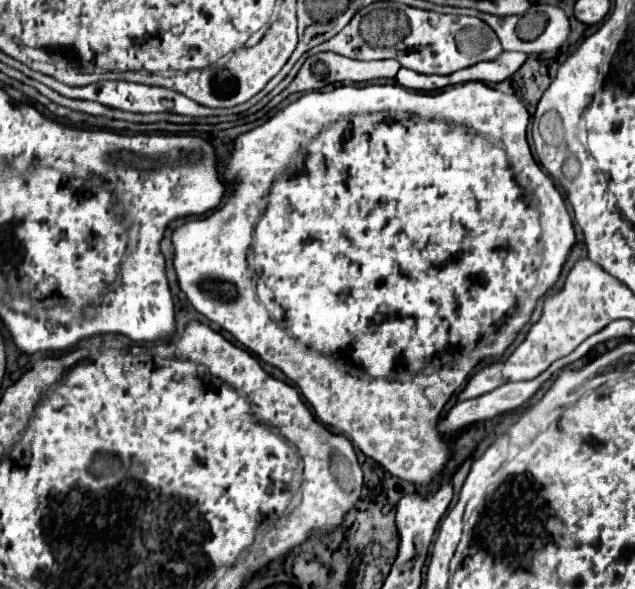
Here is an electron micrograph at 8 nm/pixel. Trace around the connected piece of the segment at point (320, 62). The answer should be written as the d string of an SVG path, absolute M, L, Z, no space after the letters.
M322 51L322 53L316 53L316 55L310 55L304 65L300 67L298 75L294 77L294 81L280 93L276 95L266 107L264 111L270 111L272 107L276 107L282 99L286 99L290 93L296 93L296 91L312 91L312 89L320 89L320 87L326 87L330 83L340 83L340 81L354 81L354 83L362 83L362 81L372 81L372 79L392 79L396 77L400 69L400 63L398 61L354 61L354 59L348 59L348 57L342 57L338 53L330 53L330 51Z

